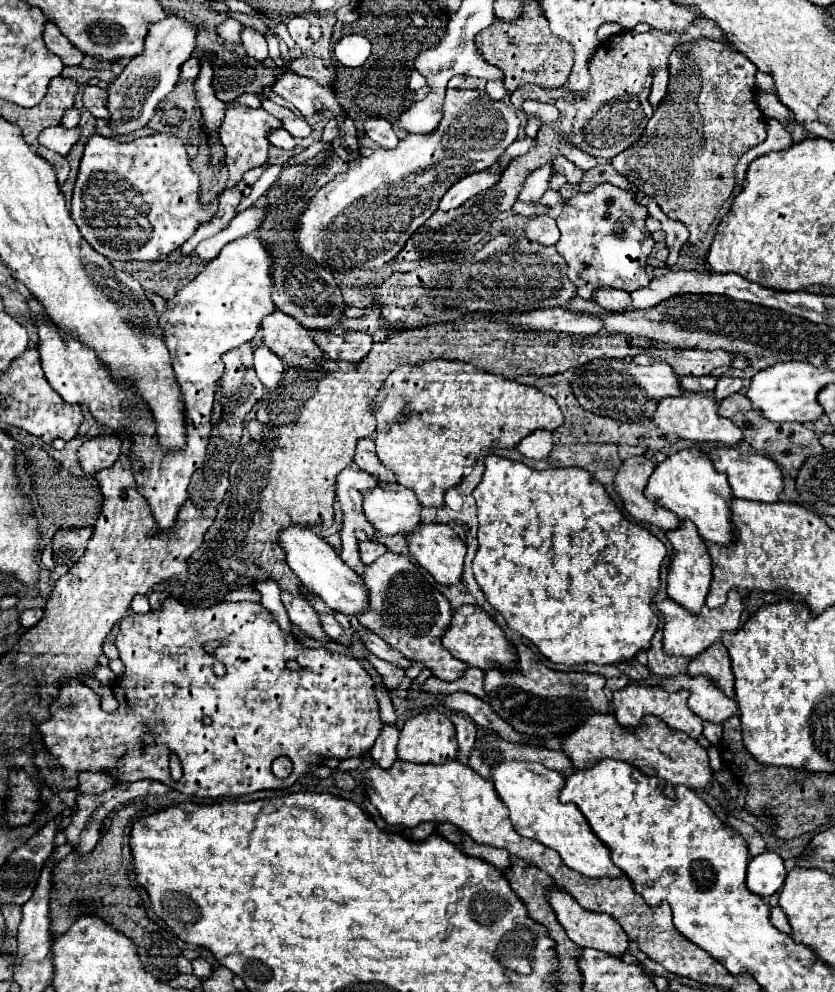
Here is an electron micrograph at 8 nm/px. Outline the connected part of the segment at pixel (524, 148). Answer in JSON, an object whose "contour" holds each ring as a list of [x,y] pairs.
{"contour":[[[524,138],[524,140],[516,140],[504,152],[502,156],[501,166],[506,164],[511,157],[526,154],[530,148],[534,146],[534,138]]]}

